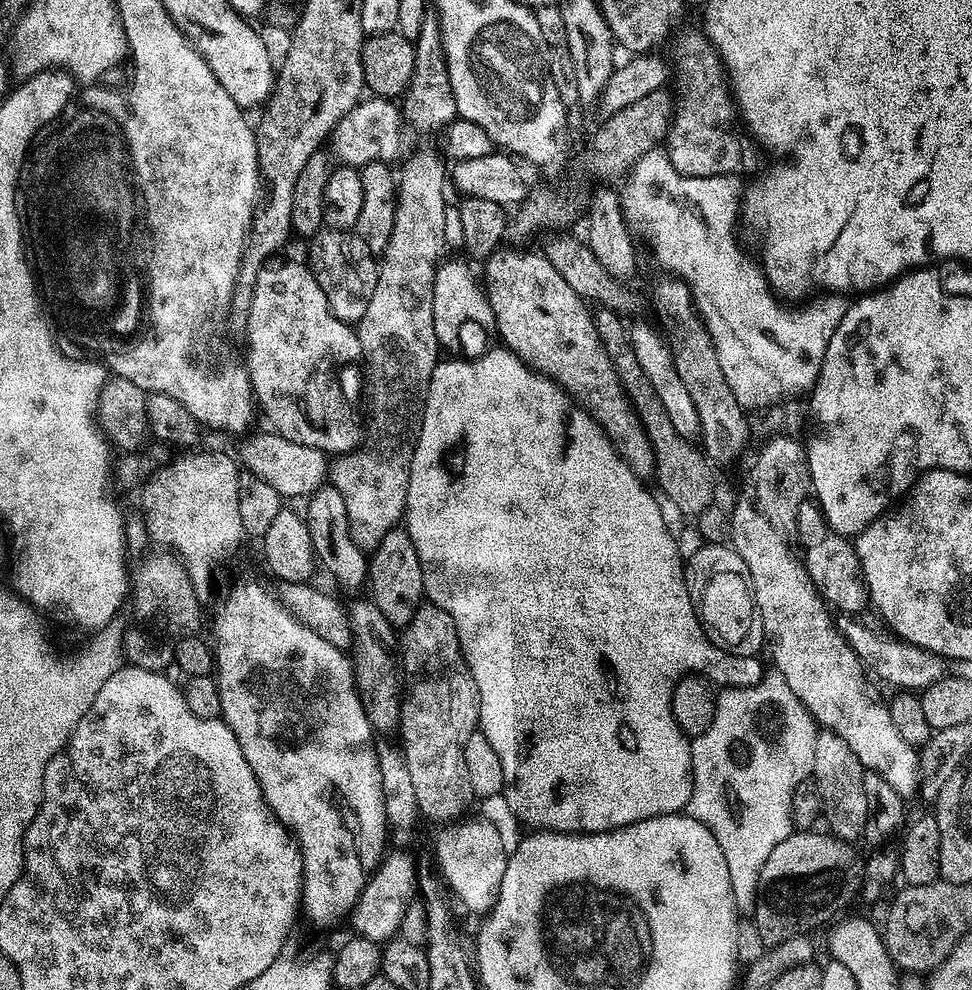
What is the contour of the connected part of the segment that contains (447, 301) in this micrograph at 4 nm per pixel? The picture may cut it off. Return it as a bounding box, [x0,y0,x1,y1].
[434,259,496,358]

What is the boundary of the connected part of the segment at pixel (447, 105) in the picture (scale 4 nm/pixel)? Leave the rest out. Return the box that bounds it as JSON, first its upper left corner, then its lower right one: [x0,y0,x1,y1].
[402,19,457,132]

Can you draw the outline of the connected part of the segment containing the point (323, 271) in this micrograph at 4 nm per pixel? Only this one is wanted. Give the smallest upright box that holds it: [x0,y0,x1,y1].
[308,227,379,323]

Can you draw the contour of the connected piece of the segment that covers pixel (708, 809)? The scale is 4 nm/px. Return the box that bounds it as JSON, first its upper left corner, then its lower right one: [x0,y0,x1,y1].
[686,670,818,914]

